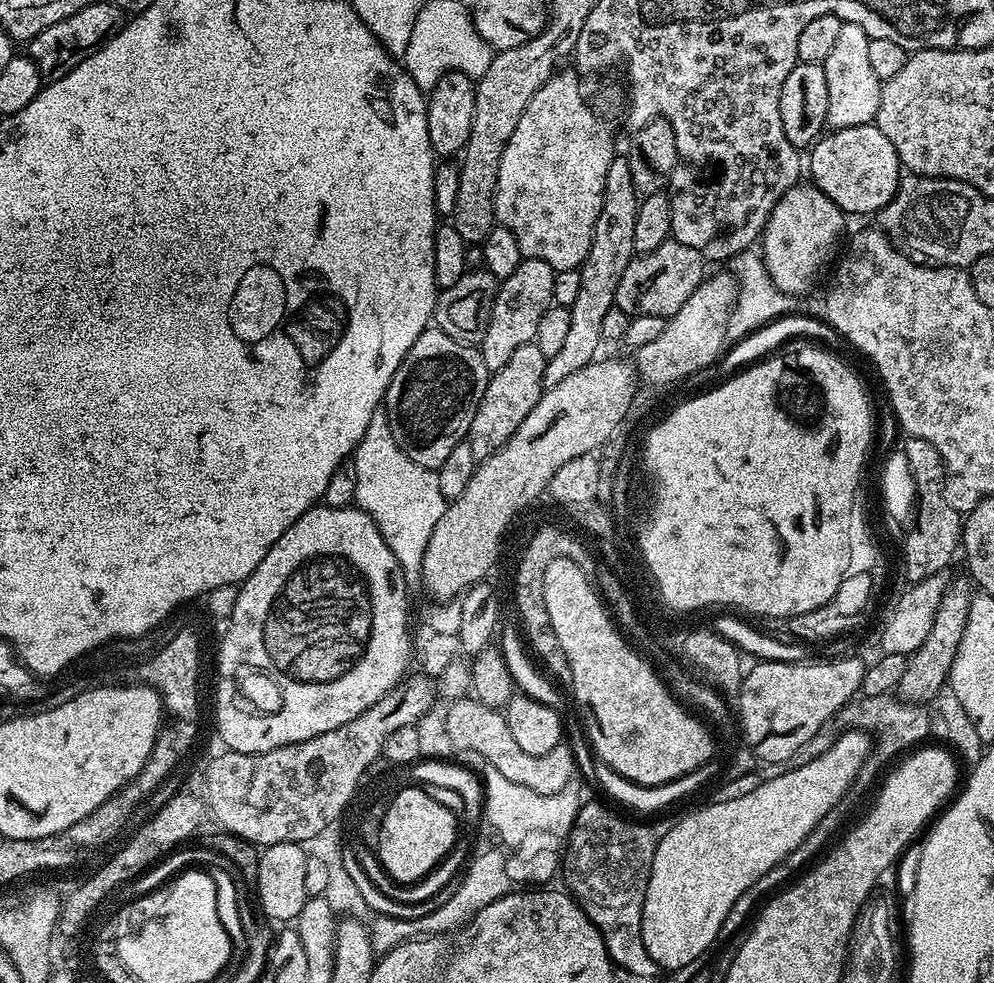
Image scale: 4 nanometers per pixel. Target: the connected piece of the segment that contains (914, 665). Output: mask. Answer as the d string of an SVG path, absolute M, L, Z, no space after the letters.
M953 579L944 592L944 600L940 604L934 624L927 634L925 642L905 663L904 672L896 687L897 695L903 702L929 704L947 683L948 674L954 662L958 646L964 634L967 611L970 610L973 593L968 592L970 584L967 579Z

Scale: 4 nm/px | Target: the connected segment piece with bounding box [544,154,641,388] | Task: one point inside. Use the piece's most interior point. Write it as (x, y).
(612, 249)

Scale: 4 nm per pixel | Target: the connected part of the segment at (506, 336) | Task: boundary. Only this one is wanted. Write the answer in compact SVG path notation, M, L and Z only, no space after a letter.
M524 258L521 259L518 270L510 274L510 278L499 281L490 326L486 326L486 338L482 338L478 346L482 362L486 362L489 373L497 372L502 366L506 366L518 346L526 346L535 341L542 314L546 314L546 310L554 304L552 295L556 274L556 269L546 262Z

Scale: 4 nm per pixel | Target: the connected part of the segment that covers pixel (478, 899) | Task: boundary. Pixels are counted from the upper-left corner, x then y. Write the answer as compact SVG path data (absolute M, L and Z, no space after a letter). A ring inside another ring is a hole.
M488 848L485 852L477 851L468 861L468 873L466 878L459 880L457 893L443 903L440 910L417 920L403 920L388 916L377 915L373 924L370 924L372 946L377 953L383 954L398 946L404 940L419 938L421 936L438 936L459 930L478 914L490 902L502 898L506 893L513 891L514 881L508 874L508 857L496 848ZM452 928L452 929L451 929Z

